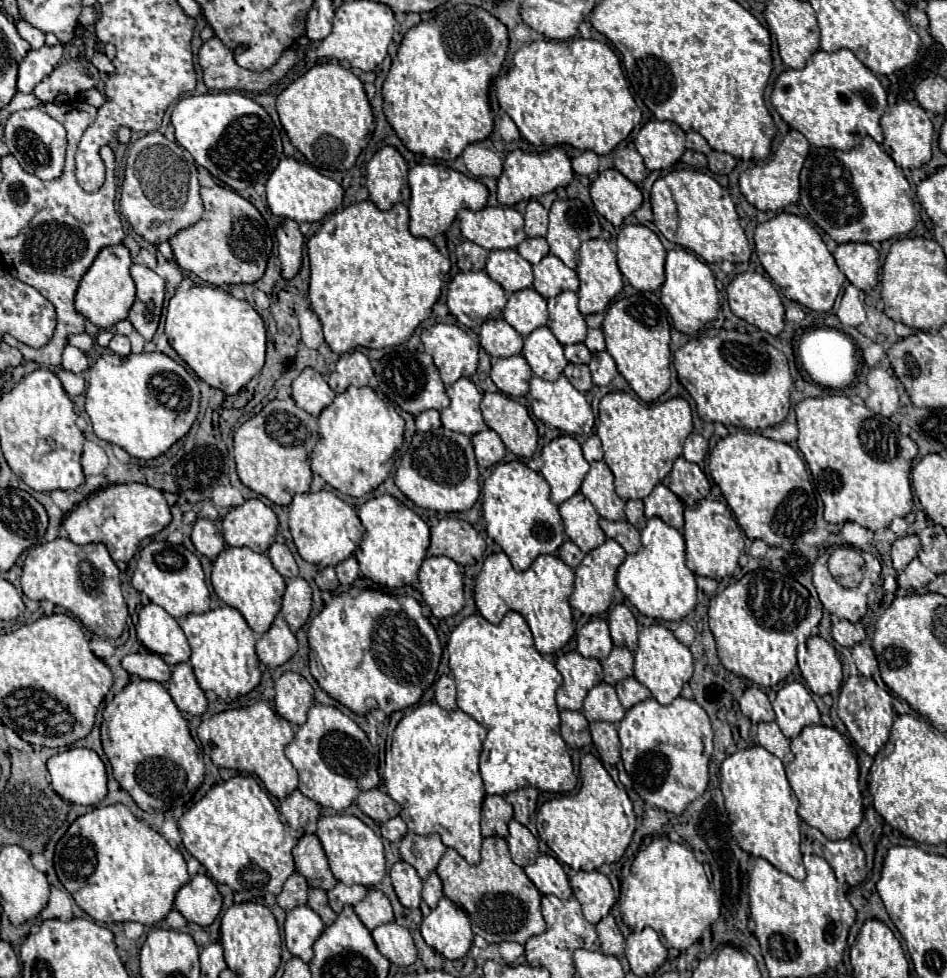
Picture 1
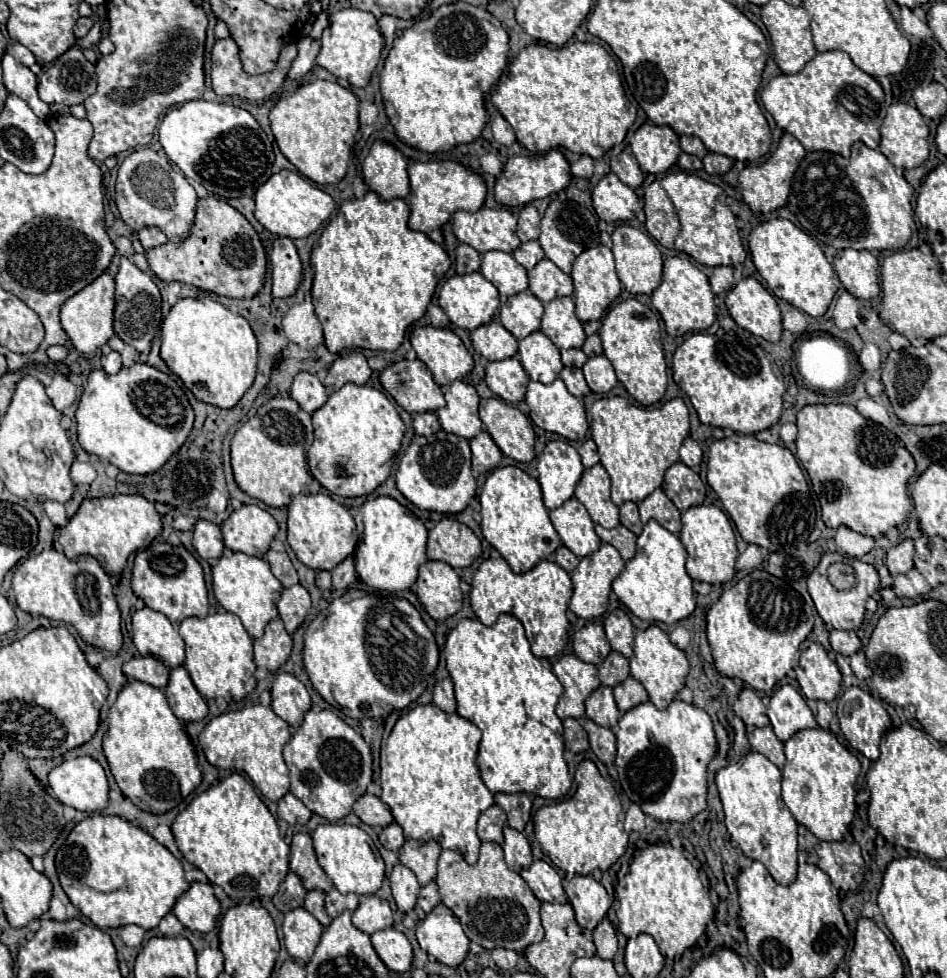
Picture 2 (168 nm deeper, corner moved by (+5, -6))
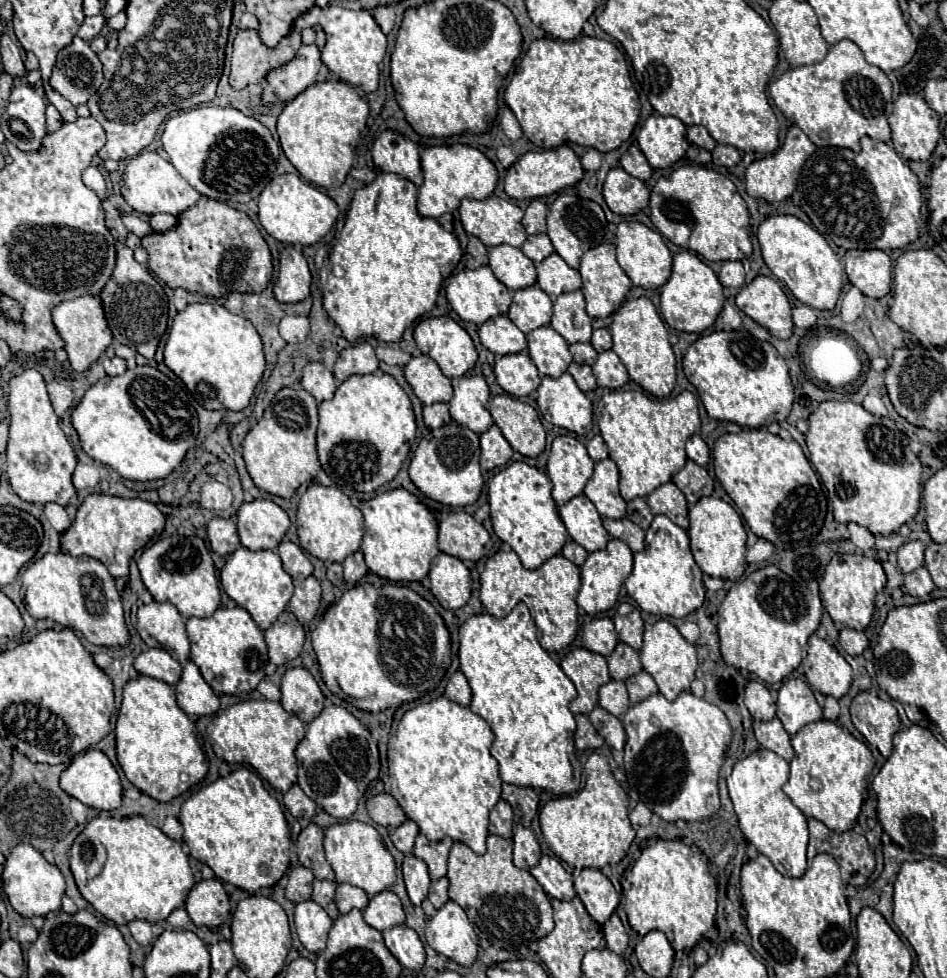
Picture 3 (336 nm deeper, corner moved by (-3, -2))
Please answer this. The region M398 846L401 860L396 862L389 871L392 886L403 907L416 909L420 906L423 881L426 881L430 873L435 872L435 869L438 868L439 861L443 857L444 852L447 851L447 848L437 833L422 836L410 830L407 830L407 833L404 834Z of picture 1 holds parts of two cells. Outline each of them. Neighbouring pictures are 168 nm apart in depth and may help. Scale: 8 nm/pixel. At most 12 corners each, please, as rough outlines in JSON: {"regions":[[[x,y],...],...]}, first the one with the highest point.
{"regions":[[[410,830],[398,846],[401,861],[422,882],[447,851],[437,833]],[[412,865],[389,871],[403,907],[420,906],[423,882]]]}

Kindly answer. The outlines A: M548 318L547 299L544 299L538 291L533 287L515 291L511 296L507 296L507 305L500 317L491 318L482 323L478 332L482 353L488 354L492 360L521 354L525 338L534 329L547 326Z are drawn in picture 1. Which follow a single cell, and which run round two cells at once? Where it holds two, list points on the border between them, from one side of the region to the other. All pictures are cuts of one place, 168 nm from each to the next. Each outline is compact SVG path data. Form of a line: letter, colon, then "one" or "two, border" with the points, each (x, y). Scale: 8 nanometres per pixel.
A: two, border (500, 316), (512, 326), (524, 338)

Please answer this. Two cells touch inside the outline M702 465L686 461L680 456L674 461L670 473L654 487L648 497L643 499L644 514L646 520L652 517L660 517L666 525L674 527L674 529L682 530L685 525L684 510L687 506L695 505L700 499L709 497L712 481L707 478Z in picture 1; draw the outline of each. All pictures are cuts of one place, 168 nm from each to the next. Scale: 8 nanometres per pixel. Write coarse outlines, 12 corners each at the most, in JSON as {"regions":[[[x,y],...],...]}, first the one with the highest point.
{"regions":[[[680,456],[662,483],[692,506],[709,497],[702,465]],[[663,483],[643,499],[646,520],[683,529],[686,506]]]}

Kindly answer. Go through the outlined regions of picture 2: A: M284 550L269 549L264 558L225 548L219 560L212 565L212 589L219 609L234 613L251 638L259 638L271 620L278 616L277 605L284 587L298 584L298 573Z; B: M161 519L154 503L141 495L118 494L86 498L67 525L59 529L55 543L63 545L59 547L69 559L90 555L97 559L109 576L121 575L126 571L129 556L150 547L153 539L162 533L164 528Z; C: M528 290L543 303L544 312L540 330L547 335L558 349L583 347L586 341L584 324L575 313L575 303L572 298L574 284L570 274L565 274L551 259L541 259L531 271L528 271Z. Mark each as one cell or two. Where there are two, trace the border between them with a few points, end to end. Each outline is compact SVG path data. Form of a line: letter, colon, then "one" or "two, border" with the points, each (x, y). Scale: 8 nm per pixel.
A: two, border (263, 559), (272, 573), (283, 587)
B: one
C: two, border (571, 296), (555, 296), (543, 305)

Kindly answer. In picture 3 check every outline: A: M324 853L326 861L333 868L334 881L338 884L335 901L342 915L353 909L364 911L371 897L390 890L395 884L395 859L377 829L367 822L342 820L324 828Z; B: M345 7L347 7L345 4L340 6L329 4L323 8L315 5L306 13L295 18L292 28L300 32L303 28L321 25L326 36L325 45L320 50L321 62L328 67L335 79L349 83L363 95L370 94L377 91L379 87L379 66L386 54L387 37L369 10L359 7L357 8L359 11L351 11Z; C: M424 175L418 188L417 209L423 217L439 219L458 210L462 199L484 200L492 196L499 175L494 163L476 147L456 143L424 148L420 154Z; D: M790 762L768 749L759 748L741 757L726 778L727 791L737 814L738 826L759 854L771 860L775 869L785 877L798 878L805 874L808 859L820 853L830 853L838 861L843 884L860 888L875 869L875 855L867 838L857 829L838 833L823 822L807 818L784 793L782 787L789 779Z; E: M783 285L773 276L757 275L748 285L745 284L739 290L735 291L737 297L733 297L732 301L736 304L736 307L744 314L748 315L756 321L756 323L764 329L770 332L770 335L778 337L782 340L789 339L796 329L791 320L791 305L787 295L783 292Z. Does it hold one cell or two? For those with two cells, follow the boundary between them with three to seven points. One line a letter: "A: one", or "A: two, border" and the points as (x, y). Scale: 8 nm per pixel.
A: two, border (338, 884), (346, 882), (358, 886), (369, 898)
B: one
C: one
D: two, border (808, 818), (807, 845), (805, 850), (805, 855), (808, 858)
E: one

